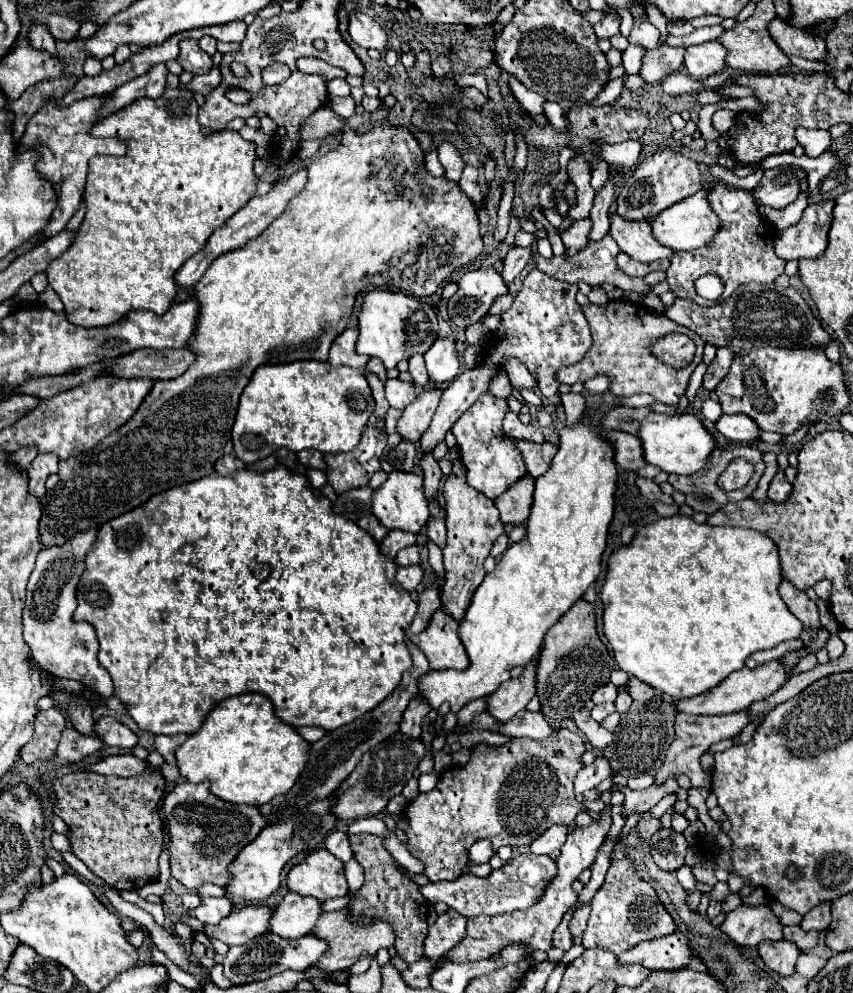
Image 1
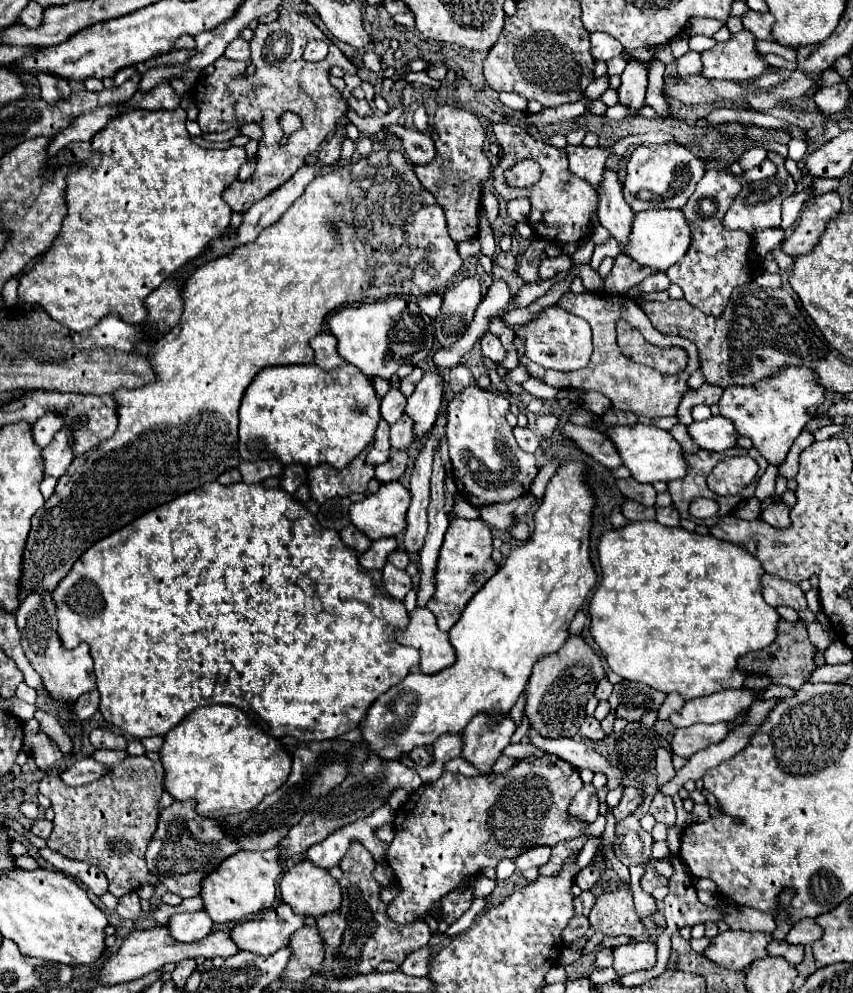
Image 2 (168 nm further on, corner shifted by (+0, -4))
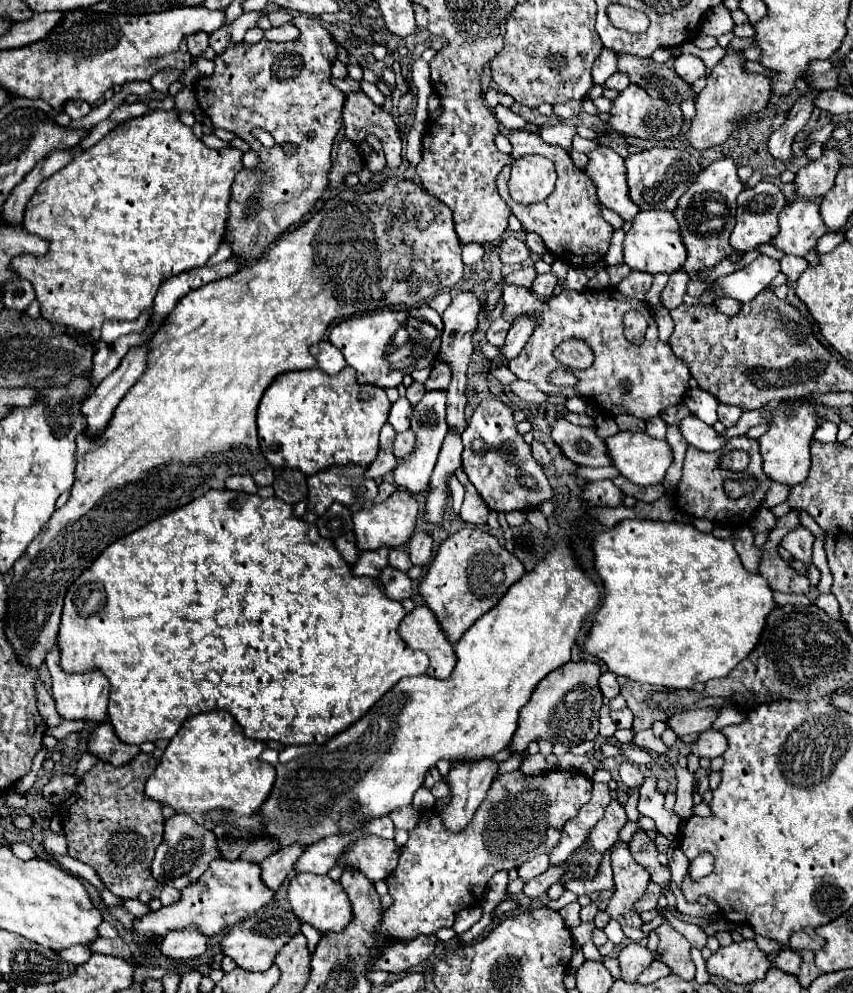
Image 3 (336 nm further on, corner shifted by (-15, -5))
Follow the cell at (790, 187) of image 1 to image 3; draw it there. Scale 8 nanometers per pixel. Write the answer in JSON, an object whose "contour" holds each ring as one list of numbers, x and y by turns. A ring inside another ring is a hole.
{"contour":[[759,182,753,188,745,188,737,196,737,224,731,234,731,246,739,252,747,252,759,244,771,242,779,234,779,212,787,206,783,192,771,182]]}

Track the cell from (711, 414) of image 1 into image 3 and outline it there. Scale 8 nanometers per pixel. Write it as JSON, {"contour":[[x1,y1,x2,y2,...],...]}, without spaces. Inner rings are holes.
{"contour":[[701,388,689,390,685,395,683,404,691,410,691,414,695,414,705,424,713,426,717,422,717,404,719,404,719,400,715,400,715,396,707,394]]}

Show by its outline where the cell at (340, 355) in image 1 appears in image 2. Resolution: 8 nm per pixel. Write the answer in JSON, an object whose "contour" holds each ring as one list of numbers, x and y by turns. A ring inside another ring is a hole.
{"contour":[[320,333,318,337,314,337,310,341,310,347,314,349,316,365,322,367,324,371,330,371,330,369,344,365,344,359,340,359,340,355,336,351,336,339,332,339,332,335]]}

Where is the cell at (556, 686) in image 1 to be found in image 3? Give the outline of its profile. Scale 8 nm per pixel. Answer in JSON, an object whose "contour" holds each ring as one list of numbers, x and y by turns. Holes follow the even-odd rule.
{"contour":[[591,660,567,662,543,678,533,690,531,700,521,708,519,728,511,740,515,752,523,752,531,740,545,738,549,742,561,742,565,746,577,746,581,742,595,742,599,732,599,708,603,706,603,692,599,688,601,666]]}

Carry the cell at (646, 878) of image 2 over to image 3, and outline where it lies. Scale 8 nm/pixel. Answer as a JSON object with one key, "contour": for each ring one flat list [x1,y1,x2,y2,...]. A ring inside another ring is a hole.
{"contour":[[649,882,649,888,647,888,647,892,645,892,645,898,641,898,639,904,635,906,637,912,645,912,645,910,653,910,653,908,657,908,657,900,659,900,659,896,661,896,661,888,659,888,659,884]]}

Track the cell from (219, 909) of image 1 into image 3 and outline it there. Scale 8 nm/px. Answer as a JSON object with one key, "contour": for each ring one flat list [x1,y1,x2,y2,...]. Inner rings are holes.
{"contour":[[183,928,167,932,163,938,161,952,173,960,191,960,207,950,207,938,197,928]]}

